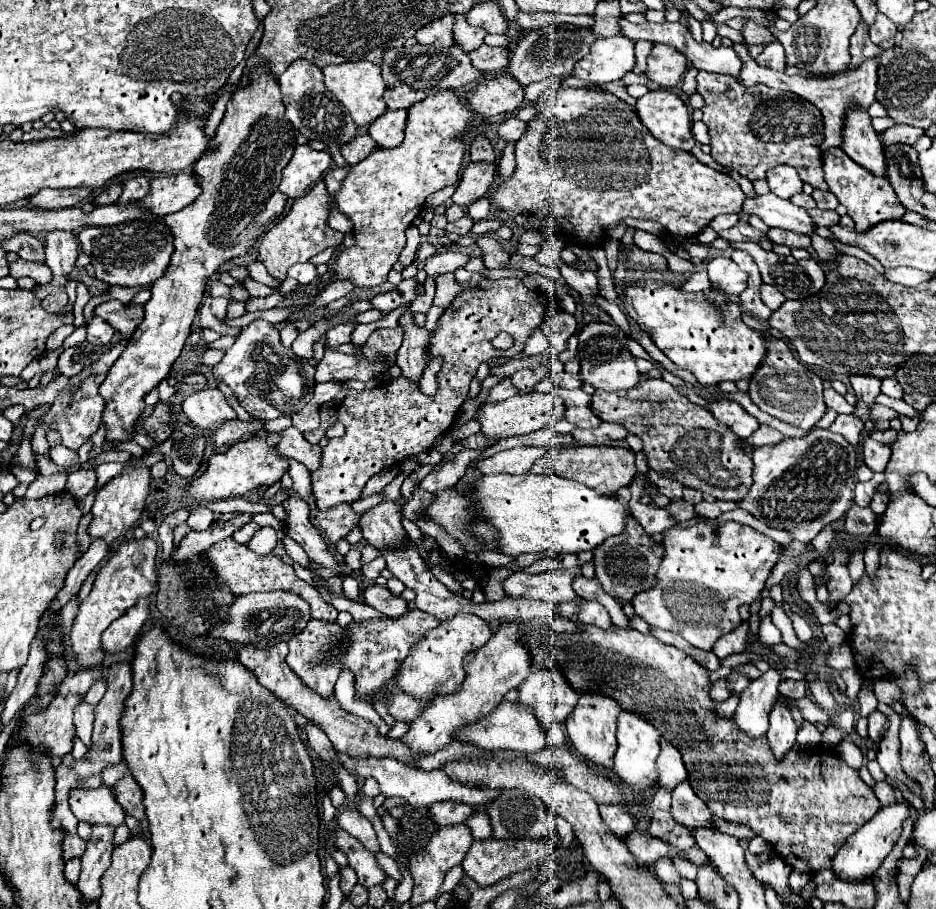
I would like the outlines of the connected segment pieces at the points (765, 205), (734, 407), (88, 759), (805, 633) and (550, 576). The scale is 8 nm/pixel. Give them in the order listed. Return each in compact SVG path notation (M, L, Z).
M764 194L764 196L748 196L744 200L742 210L746 214L756 214L764 224L778 226L784 230L794 230L800 234L812 234L812 218L806 214L806 210L794 206L790 200L778 198L776 194Z
M730 400L712 402L710 412L716 416L718 422L726 424L736 436L740 436L744 440L760 426L758 420L754 416L750 416L738 402L730 402Z
M116 662L108 668L108 690L100 704L96 706L96 720L94 720L94 734L92 734L92 748L82 760L74 760L70 754L62 758L62 764L56 768L56 806L52 812L52 826L64 828L70 834L76 834L78 820L68 806L68 790L70 788L98 788L102 784L100 772L108 764L116 764L122 760L122 728L120 718L124 712L124 702L132 692L132 672L126 662Z
M784 600L782 603L782 608L787 616L791 619L797 637L807 644L811 643L813 632L809 623L805 619L802 619L802 617L800 617L798 614L792 612L790 605Z
M592 552L578 554L578 566L568 570L552 570L542 574L526 574L514 572L504 582L504 592L514 598L530 598L530 600L544 600L550 604L560 604L576 598L572 582L582 576L582 566L592 562Z

